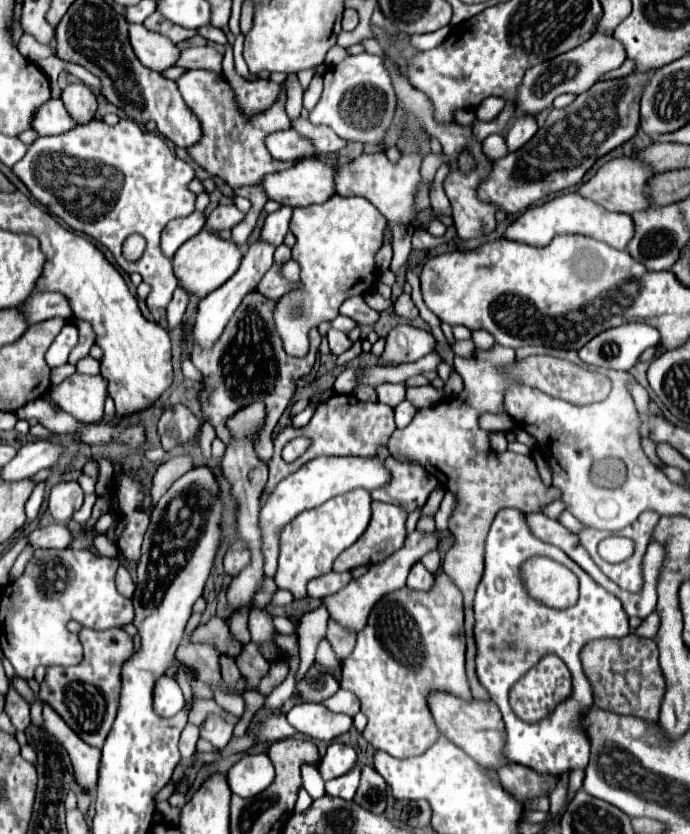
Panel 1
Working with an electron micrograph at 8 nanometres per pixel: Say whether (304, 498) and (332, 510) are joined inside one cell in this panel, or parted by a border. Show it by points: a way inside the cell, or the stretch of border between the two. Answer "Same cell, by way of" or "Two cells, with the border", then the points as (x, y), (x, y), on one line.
Two cells, with the border (280, 547), (281, 531), (299, 513), (319, 507), (319, 505), (323, 505), (323, 503), (355, 489), (364, 489), (371, 492)

